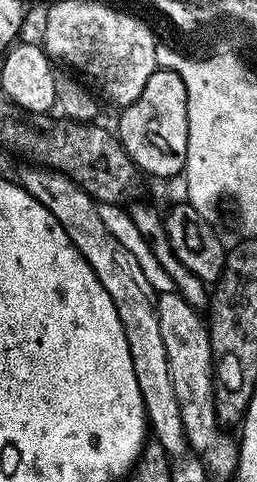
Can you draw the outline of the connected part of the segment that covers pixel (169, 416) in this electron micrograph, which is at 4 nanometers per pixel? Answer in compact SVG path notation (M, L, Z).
M24 164L18 175L18 181L42 208L46 208L62 224L66 236L78 248L78 252L90 264L94 276L110 292L110 300L114 300L114 308L118 308L118 320L122 320L122 328L126 332L126 344L130 348L130 356L134 360L134 376L138 376L138 388L144 401L144 415L150 425L154 441L162 444L169 456L180 456L185 453L186 439L182 428L182 411L178 408L178 395L174 393L174 383L170 381L170 364L166 361L166 340L162 340L162 331L158 329L158 297L152 289L150 280L142 272L142 264L106 232L106 224L102 224L99 205L89 194L59 170L49 170L46 166Z

